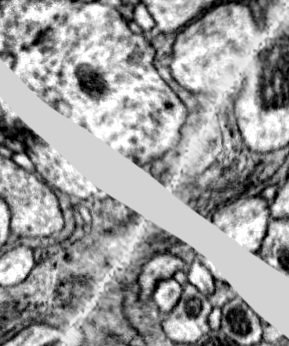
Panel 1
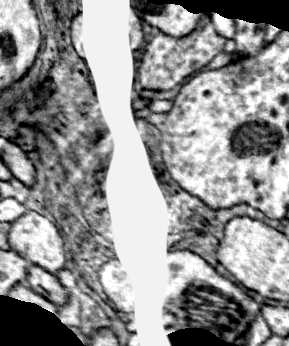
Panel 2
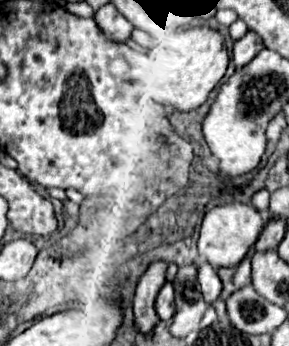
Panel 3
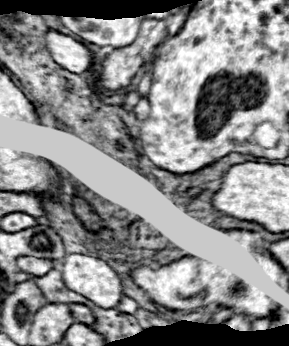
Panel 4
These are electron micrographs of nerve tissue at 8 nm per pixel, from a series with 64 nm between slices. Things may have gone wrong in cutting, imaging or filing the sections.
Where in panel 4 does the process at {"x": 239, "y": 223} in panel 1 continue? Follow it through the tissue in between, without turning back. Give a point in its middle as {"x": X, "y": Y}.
{"x": 85, "y": 276}

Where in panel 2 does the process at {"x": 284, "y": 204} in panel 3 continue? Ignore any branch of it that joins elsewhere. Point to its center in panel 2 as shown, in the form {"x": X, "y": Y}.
{"x": 69, "y": 315}

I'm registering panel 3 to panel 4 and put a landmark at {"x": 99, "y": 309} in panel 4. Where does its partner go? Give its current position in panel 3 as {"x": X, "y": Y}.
{"x": 265, "y": 227}

